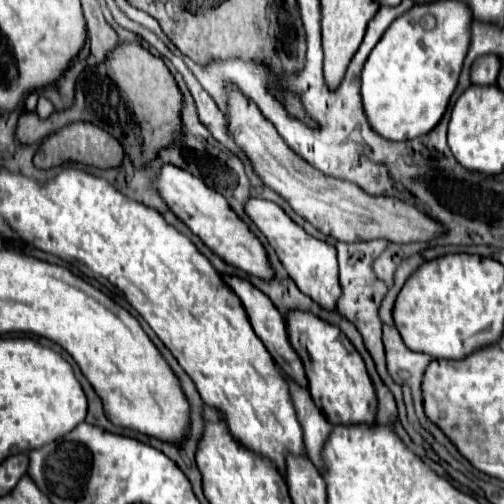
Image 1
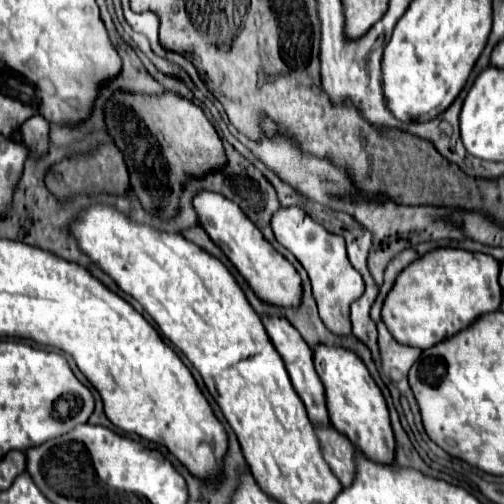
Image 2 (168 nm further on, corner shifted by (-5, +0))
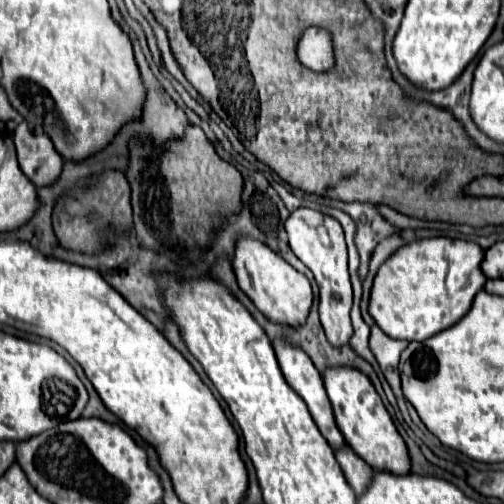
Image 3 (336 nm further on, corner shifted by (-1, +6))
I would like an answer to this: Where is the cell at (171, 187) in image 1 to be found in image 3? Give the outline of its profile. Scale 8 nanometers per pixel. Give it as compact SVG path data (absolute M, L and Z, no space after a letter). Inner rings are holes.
M241 238L235 248L233 270L239 282L239 288L251 298L259 312L273 324L301 328L309 316L313 294L309 280L299 274L291 264L283 262L273 250L261 246L261 242L251 242L251 238Z

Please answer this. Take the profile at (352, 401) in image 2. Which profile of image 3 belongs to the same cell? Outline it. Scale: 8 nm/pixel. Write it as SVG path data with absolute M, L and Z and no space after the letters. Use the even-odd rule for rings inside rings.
M331 368L323 374L323 382L333 404L337 426L343 432L347 444L355 450L355 454L363 458L373 470L387 470L397 476L409 474L409 450L401 434L397 432L389 412L385 410L379 394L375 392L371 380L353 368Z

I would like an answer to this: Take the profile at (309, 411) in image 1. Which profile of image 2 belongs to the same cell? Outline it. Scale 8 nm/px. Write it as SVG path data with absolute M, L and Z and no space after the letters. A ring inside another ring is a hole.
M315 424L315 434L317 434L325 462L329 464L333 474L339 478L339 482L347 488L347 484L351 484L355 476L353 444L345 434L337 432L333 426Z

